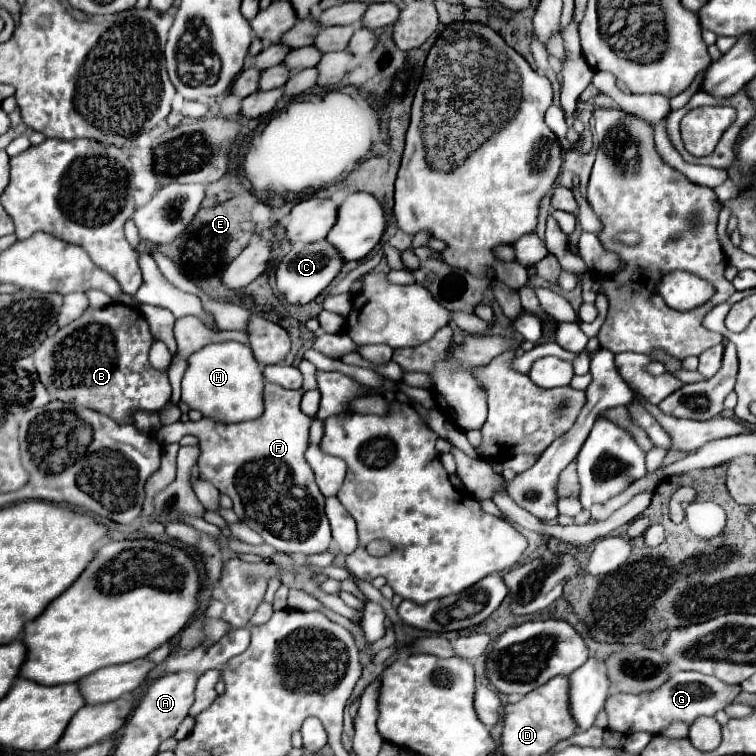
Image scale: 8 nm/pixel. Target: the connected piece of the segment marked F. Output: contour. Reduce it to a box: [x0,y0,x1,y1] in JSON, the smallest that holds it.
[156,360,331,556]

